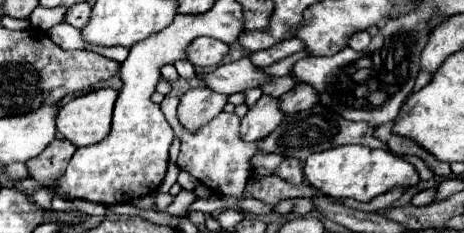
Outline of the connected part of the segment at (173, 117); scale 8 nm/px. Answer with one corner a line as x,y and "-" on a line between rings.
171,95
165,97
161,103
161,111
163,111
165,119
173,127
175,135
181,139
181,153
179,153
177,165
183,171
191,173
195,179
199,179
203,185
207,185
217,195
227,195
227,197
239,199
239,207
245,215
259,217
259,215
273,213
275,205
269,205
269,203
259,201
255,197
245,197
245,187
251,179
251,161
255,155
261,153
261,149
259,149
259,141
247,143
241,139
241,133
239,133
241,119
235,113
223,111
221,115
217,115
213,121
209,121
201,129
189,131
177,121
177,105
179,105
179,97
171,97

